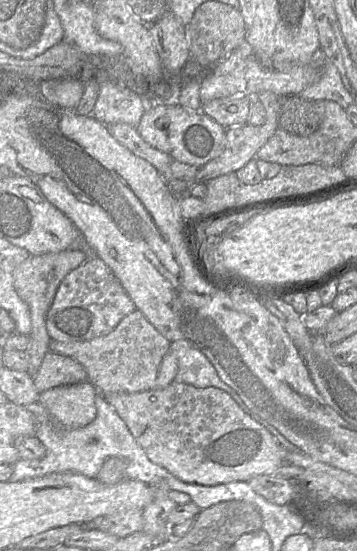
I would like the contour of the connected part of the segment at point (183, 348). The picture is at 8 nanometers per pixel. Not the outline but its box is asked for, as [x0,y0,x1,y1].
[170,340,262,422]

